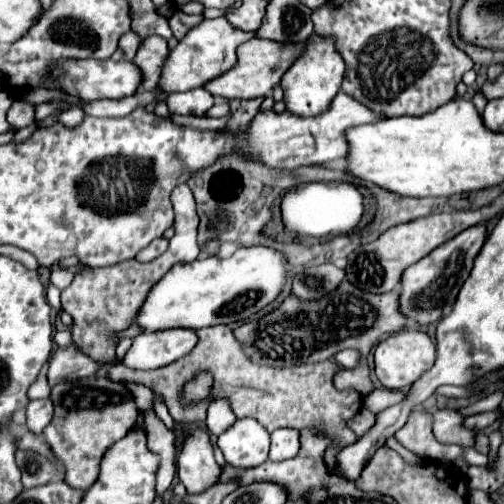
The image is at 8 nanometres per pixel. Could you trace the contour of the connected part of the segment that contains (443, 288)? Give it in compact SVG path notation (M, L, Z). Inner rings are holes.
M473 225L455 235L453 239L449 239L447 243L433 249L427 257L417 261L415 265L407 267L401 277L401 311L419 325L429 325L447 315L453 309L461 285L469 277L473 259L481 251L485 239L487 239L485 225Z

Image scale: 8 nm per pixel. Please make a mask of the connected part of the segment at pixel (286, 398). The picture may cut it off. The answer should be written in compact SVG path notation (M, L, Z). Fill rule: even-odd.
M213 325L207 329L199 329L197 337L199 337L199 341L197 341L195 349L189 355L181 357L179 361L175 361L167 367L159 367L153 371L135 371L135 369L125 367L123 363L115 363L109 367L107 377L117 383L137 383L137 385L149 387L169 407L169 413L175 419L175 423L203 421L207 405L217 397L225 397L231 401L231 407L233 407L237 419L253 417L267 431L275 431L281 427L289 427L289 429L297 429L297 431L315 429L325 437L335 437L333 445L325 451L325 467L329 469L331 475L339 473L337 471L339 449L345 449L347 445L357 441L357 435L345 425L345 421L353 419L361 411L363 397L353 389L337 391L333 387L333 375L337 371L335 361L307 363L307 365L299 365L299 367L281 367L281 369L269 367L269 365L253 365L251 359L243 353L243 347L239 345L239 341L235 341L231 327ZM203 369L211 371L215 377L211 401L191 405L191 409L183 409L183 405L179 403L179 389L181 389L179 385L183 385L185 381L189 381Z

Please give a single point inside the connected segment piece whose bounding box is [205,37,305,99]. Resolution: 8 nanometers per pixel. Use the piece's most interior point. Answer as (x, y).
(261, 64)

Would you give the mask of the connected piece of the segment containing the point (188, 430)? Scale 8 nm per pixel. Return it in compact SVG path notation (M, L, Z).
M183 425L183 445L177 455L177 475L191 493L205 491L219 477L219 465L213 457L209 433L199 425Z

